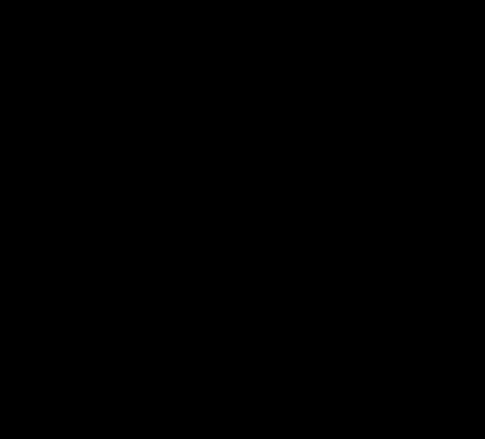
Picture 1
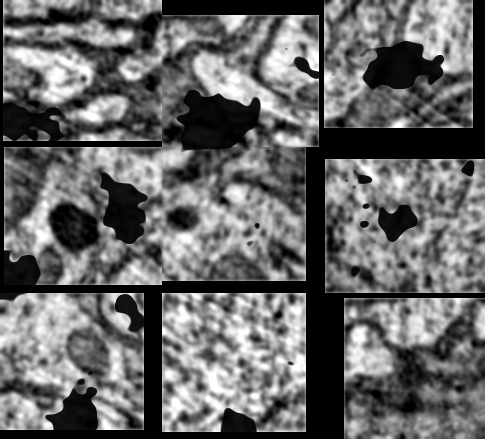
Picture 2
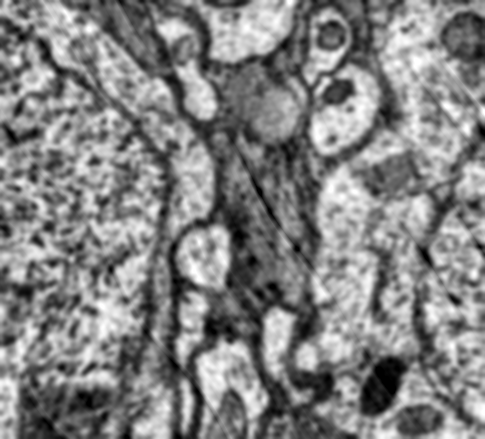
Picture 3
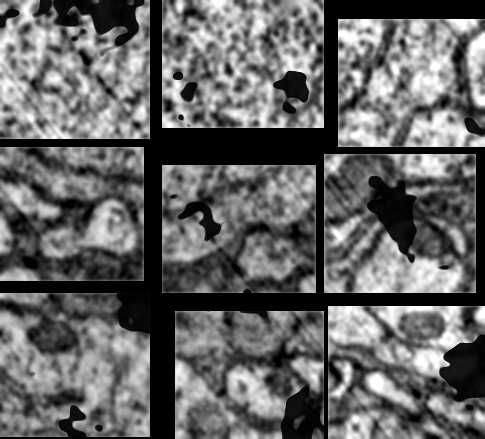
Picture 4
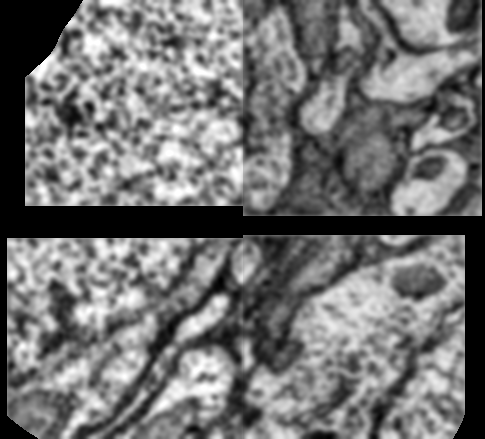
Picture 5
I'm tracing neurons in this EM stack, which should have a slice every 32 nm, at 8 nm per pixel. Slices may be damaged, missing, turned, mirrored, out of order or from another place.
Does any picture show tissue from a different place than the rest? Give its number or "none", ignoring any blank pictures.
none

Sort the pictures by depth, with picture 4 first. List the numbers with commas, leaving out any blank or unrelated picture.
4, 2, 5, 3

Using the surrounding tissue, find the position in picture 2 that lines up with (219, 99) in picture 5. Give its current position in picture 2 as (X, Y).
(238, 369)

